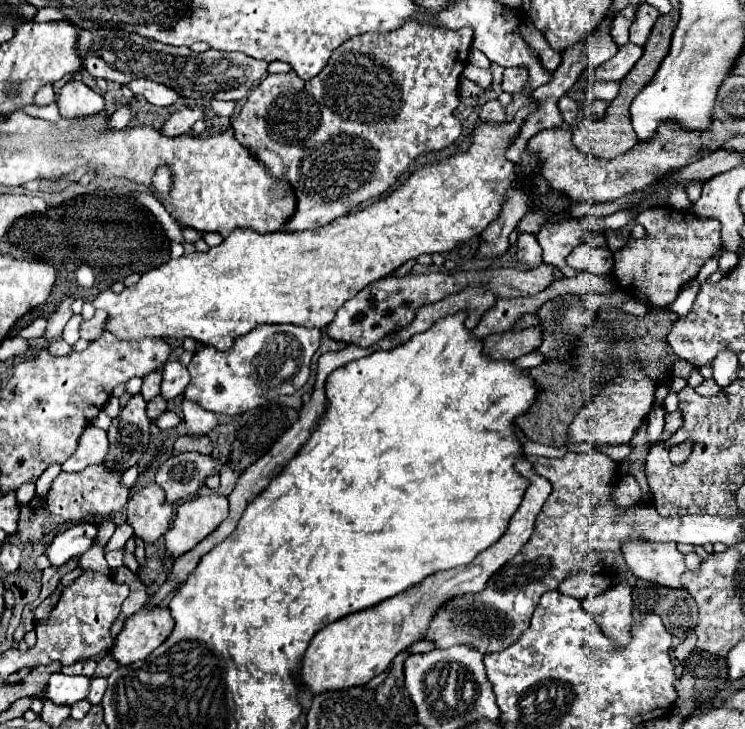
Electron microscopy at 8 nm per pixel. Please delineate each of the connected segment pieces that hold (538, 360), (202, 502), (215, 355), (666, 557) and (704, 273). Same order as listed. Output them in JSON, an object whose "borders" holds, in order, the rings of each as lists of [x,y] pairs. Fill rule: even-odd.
{"borders":[[[[532,352],[524,355],[516,360],[514,364],[521,369],[533,368],[541,365],[544,362],[544,357],[538,353]]],[[[216,493],[182,503],[176,509],[172,527],[164,535],[168,557],[176,559],[208,537],[228,517],[228,505],[228,497]]],[[[260,325],[246,337],[240,337],[234,349],[226,353],[204,347],[188,365],[192,381],[186,387],[184,397],[212,413],[234,417],[260,407],[278,395],[296,393],[308,381],[310,359],[318,351],[320,337],[320,329],[302,329],[300,325]]],[[[628,541],[624,547],[622,551],[626,551],[624,555],[628,569],[638,579],[648,579],[652,583],[674,589],[682,587],[680,577],[686,571],[686,565],[684,555],[676,549],[674,543],[654,545],[646,541]]],[[[720,249],[720,251],[710,259],[710,261],[706,261],[706,263],[704,263],[704,267],[700,269],[700,273],[698,273],[698,277],[696,277],[700,283],[706,283],[708,275],[710,275],[710,273],[714,273],[714,271],[718,271],[718,259],[720,259],[720,255],[722,255],[722,253],[724,253],[724,249]]]]}

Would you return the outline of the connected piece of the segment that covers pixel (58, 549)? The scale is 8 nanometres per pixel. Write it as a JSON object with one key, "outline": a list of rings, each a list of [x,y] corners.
{"outline":[[[78,523],[54,535],[54,539],[46,547],[46,557],[52,567],[64,565],[70,557],[86,553],[96,539],[96,525],[92,523]]]}

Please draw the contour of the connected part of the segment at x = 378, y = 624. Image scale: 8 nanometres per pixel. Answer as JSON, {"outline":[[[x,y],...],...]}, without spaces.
{"outline":[[[520,459],[516,463],[516,469],[530,479],[530,487],[526,489],[524,501],[514,513],[508,531],[504,537],[500,537],[498,543],[494,543],[490,549],[482,551],[470,565],[448,569],[442,573],[434,573],[426,577],[420,585],[386,599],[378,603],[376,607],[370,607],[362,613],[354,613],[342,621],[334,621],[334,625],[326,625],[308,645],[304,657],[302,657],[302,667],[300,667],[300,685],[310,689],[314,695],[326,693],[326,691],[342,691],[350,687],[362,687],[366,685],[372,677],[380,675],[392,659],[410,647],[412,643],[420,641],[422,635],[426,633],[430,625],[430,617],[436,613],[438,605],[448,601],[454,595],[462,593],[478,593],[484,589],[486,581],[506,563],[510,557],[522,549],[522,545],[530,539],[530,533],[534,531],[534,517],[538,515],[538,509],[546,501],[546,497],[552,491],[550,481],[534,473],[534,467],[526,461]]]}

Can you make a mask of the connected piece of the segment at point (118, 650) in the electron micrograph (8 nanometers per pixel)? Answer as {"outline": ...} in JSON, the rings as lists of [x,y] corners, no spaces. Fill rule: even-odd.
{"outline":[[[166,607],[154,609],[154,613],[134,613],[124,629],[118,633],[112,657],[120,665],[146,659],[158,645],[162,645],[174,629],[174,619]]]}

